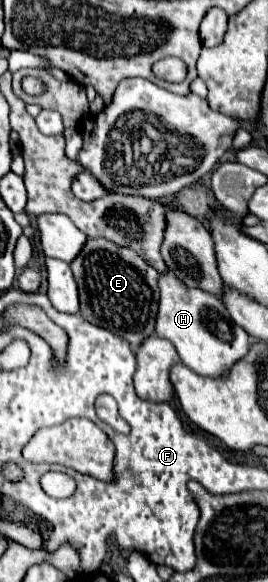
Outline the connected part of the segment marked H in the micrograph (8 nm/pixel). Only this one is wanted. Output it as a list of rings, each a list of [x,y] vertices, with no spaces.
[[[163,272],[159,276],[159,314],[155,320],[155,332],[169,340],[181,362],[189,366],[195,374],[201,376],[217,376],[223,374],[231,362],[237,362],[247,354],[249,348],[249,334],[231,322],[231,316],[227,314],[227,308],[223,302],[199,288],[185,286],[175,274]]]

